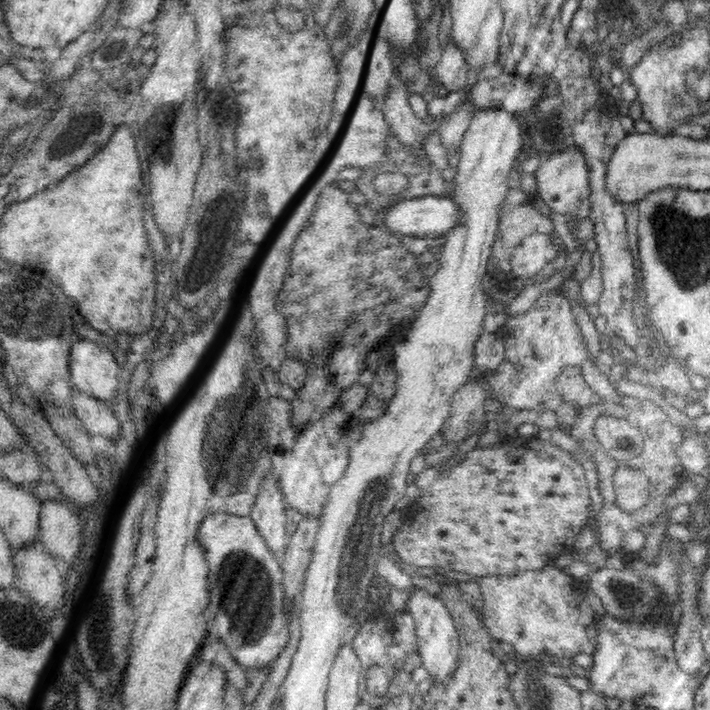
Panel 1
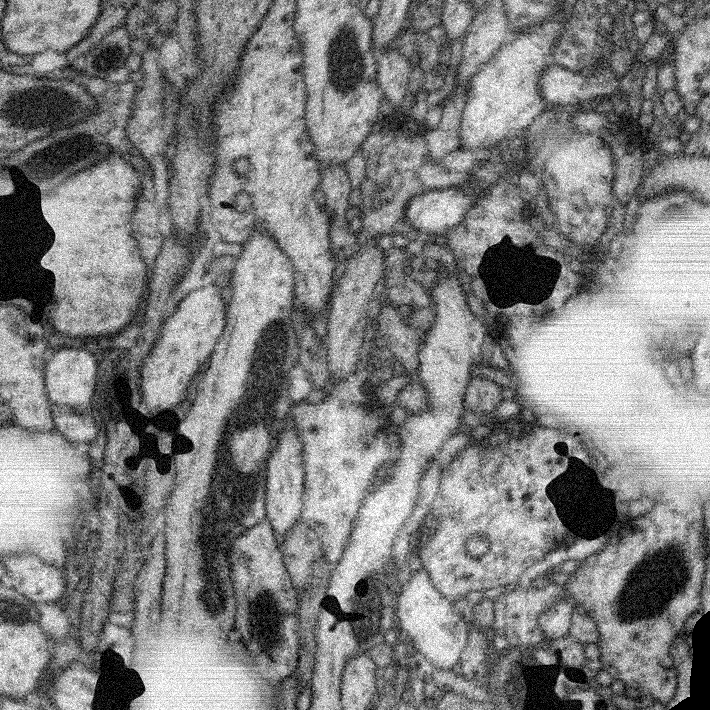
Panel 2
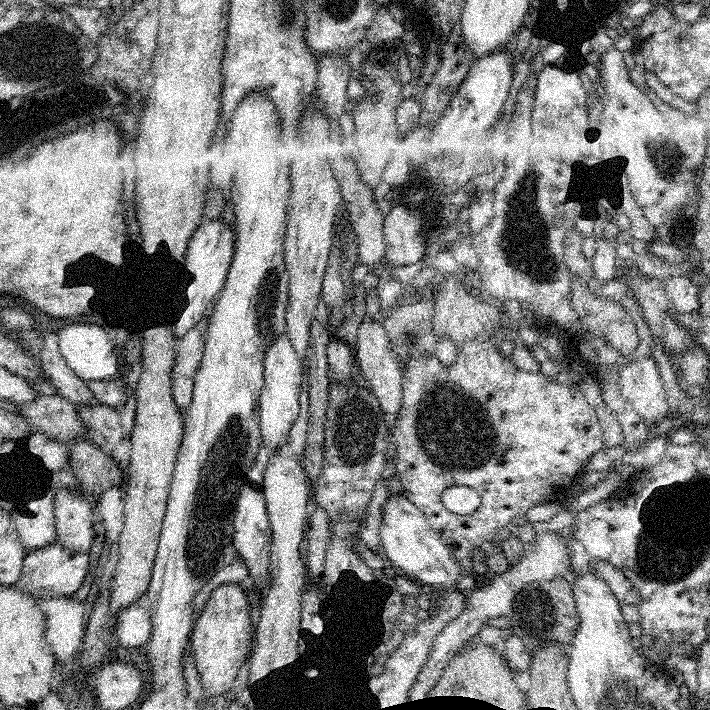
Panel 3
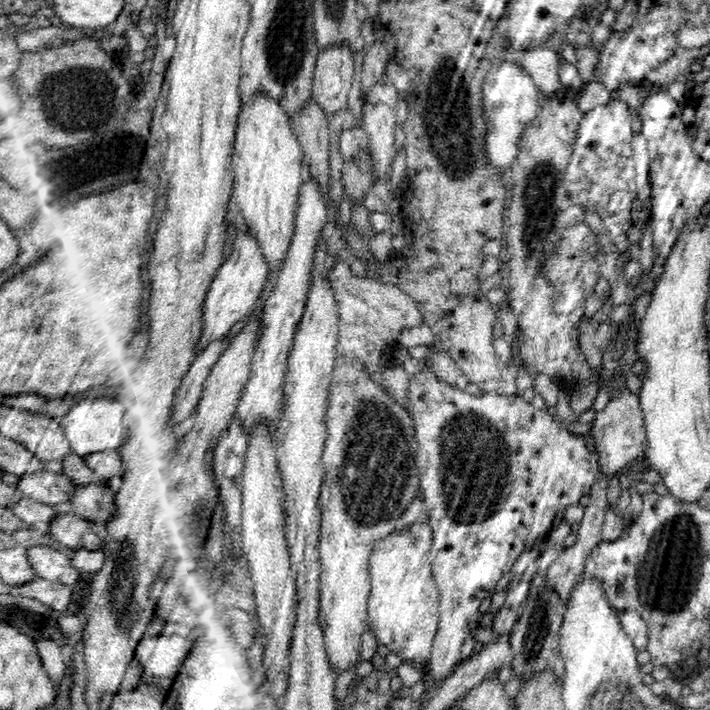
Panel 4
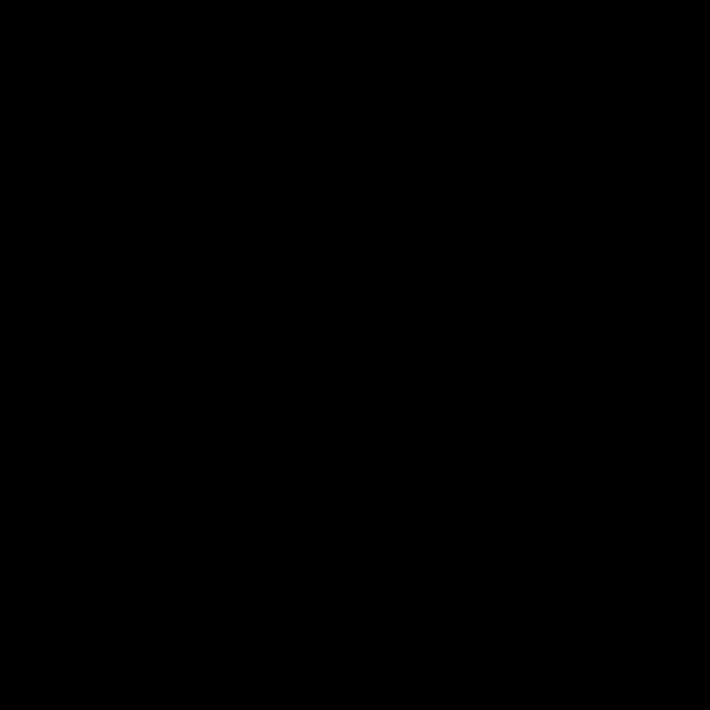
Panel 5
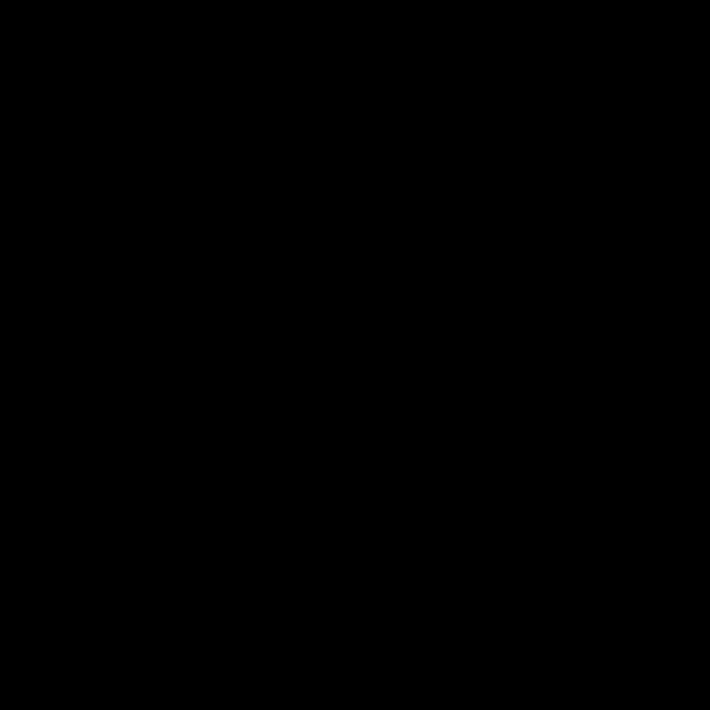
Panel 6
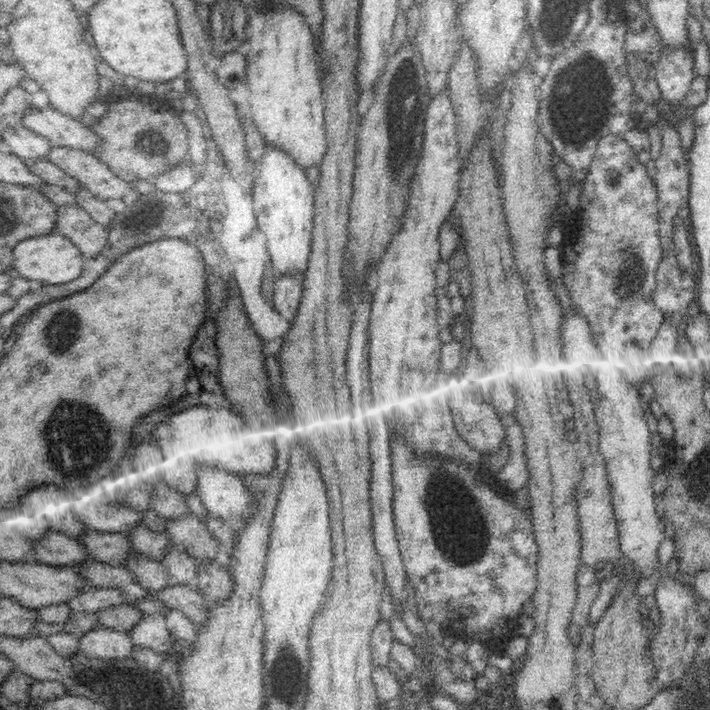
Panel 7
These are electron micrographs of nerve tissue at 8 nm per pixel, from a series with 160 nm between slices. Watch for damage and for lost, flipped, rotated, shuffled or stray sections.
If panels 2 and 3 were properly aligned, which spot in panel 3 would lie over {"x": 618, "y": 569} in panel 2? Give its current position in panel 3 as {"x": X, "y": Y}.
{"x": 632, "y": 528}

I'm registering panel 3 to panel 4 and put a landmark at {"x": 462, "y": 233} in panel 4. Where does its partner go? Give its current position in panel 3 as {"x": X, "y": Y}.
{"x": 458, "y": 168}

